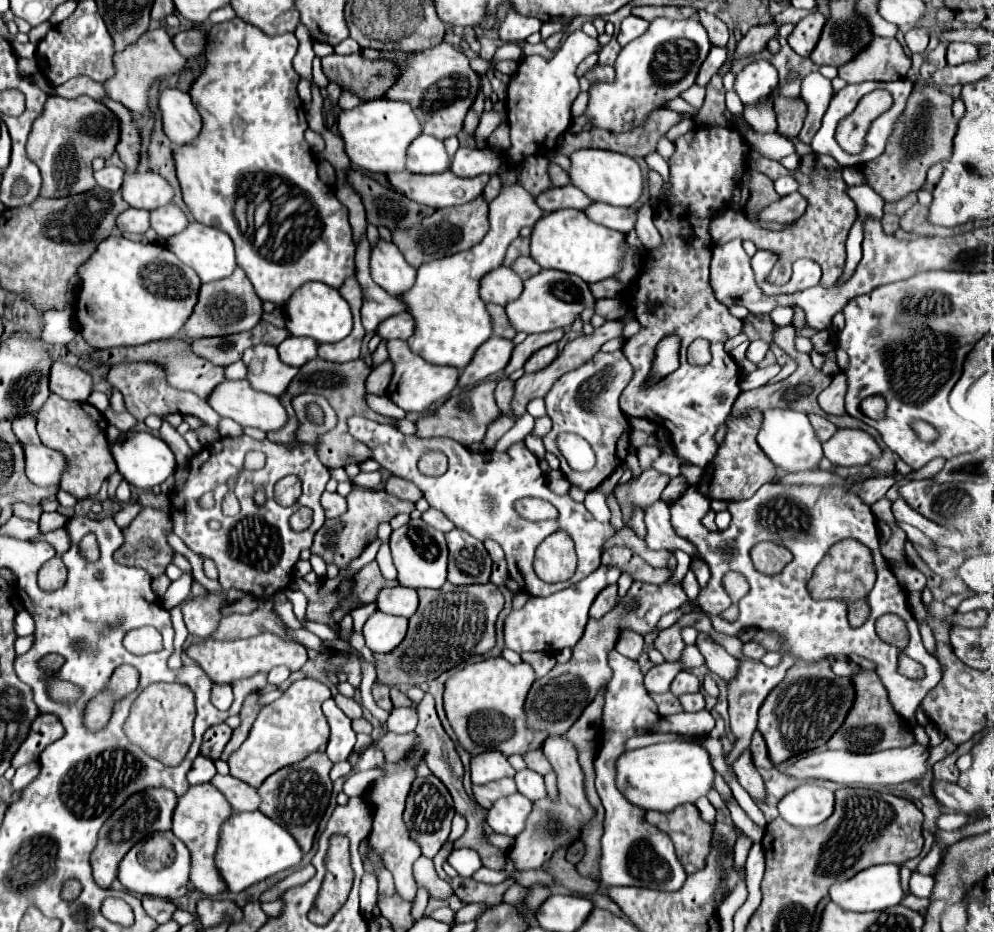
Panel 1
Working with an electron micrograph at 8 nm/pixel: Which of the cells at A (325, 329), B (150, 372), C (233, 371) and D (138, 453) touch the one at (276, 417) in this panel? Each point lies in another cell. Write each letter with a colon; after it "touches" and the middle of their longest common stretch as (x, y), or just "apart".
A: apart
B: touches (212, 408)
C: touches (234, 379)
D: apart

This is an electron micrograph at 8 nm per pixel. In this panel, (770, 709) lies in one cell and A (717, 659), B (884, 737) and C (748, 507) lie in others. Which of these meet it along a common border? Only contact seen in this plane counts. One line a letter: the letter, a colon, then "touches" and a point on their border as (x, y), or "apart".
A: apart
B: touches (848, 710)
C: touches (807, 661)

